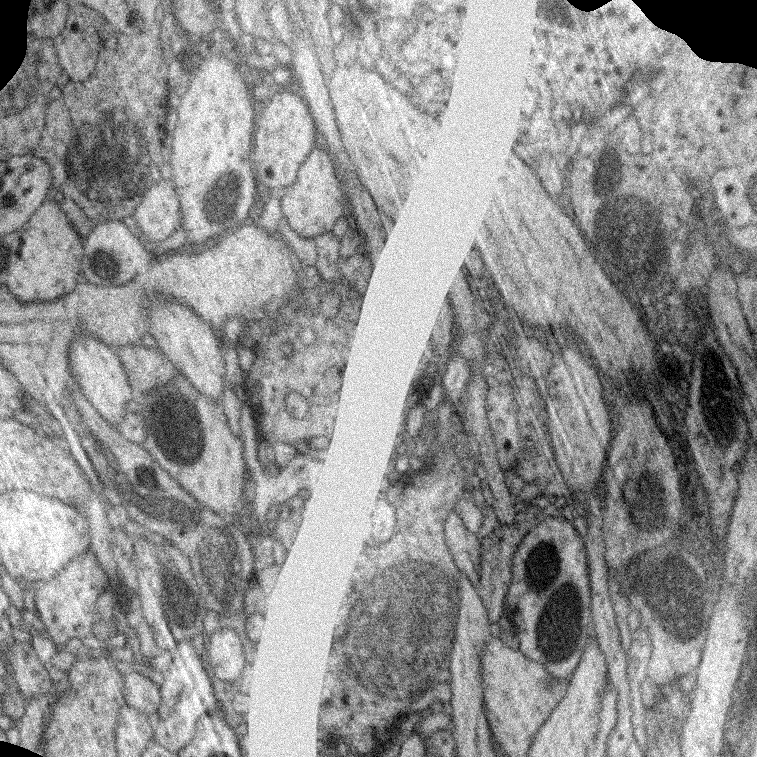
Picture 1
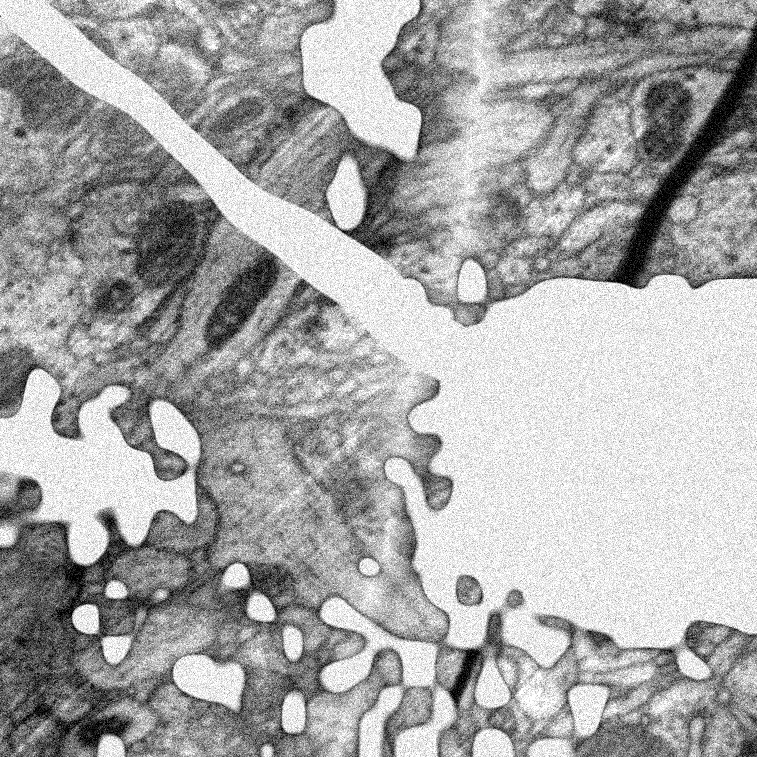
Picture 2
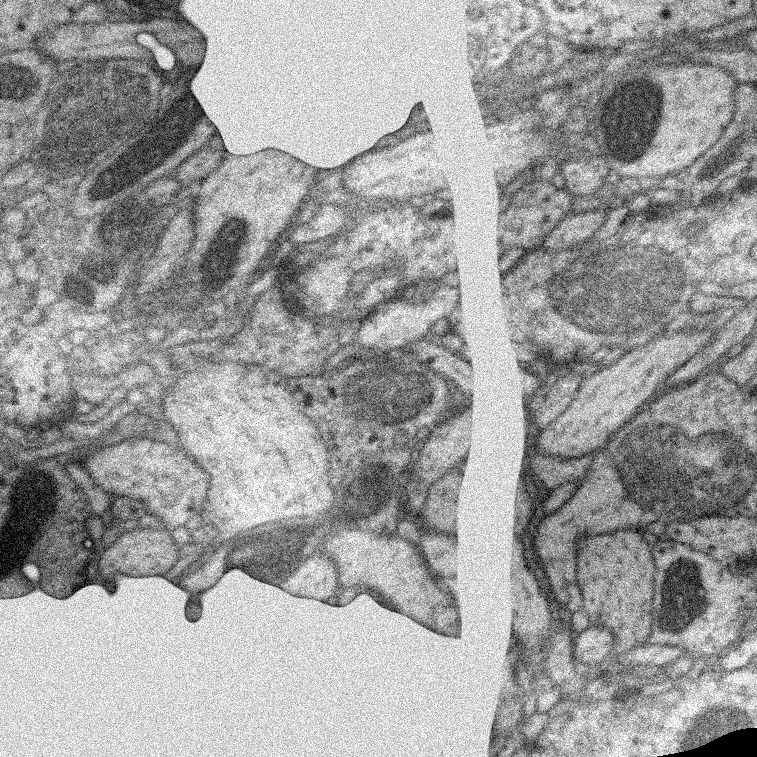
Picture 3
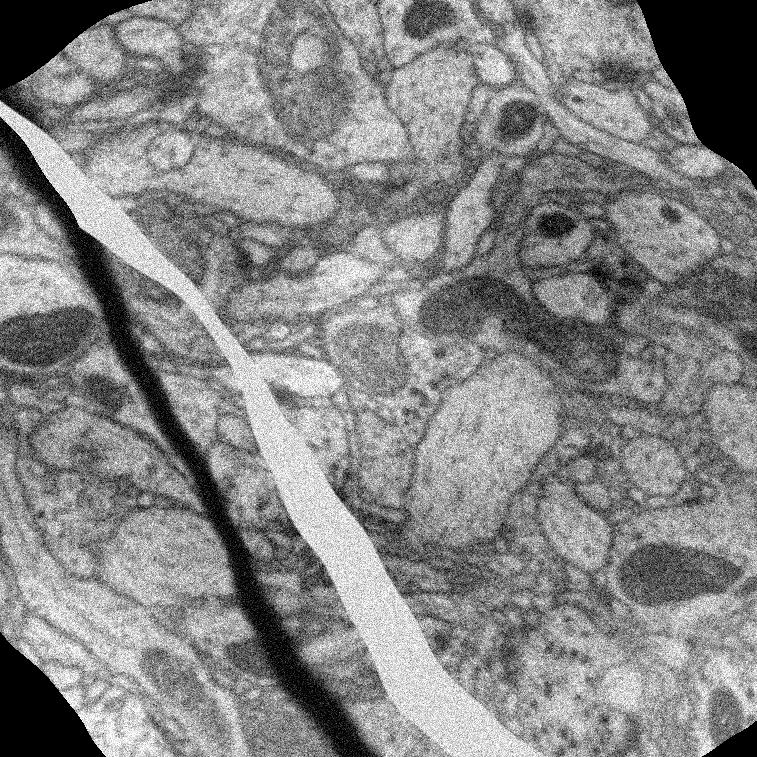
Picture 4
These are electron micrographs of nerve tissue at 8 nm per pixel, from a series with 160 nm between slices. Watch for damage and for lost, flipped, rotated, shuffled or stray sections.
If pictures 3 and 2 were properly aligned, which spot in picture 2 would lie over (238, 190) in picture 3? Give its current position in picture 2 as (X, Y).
(303, 180)

